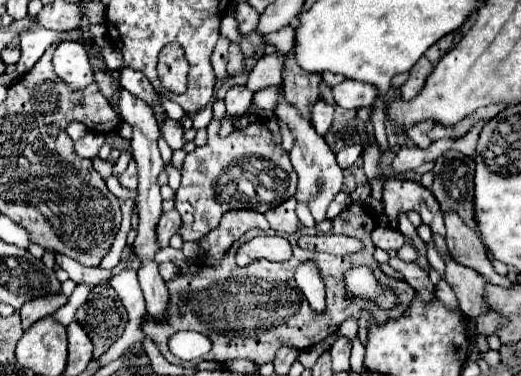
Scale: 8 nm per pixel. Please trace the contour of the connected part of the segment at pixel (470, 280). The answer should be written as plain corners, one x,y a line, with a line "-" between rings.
450,257
444,261
446,261
446,283
454,289
454,295
464,315
468,315
470,319
478,319
480,315
490,313
490,307
486,305
488,281
480,273
458,265

